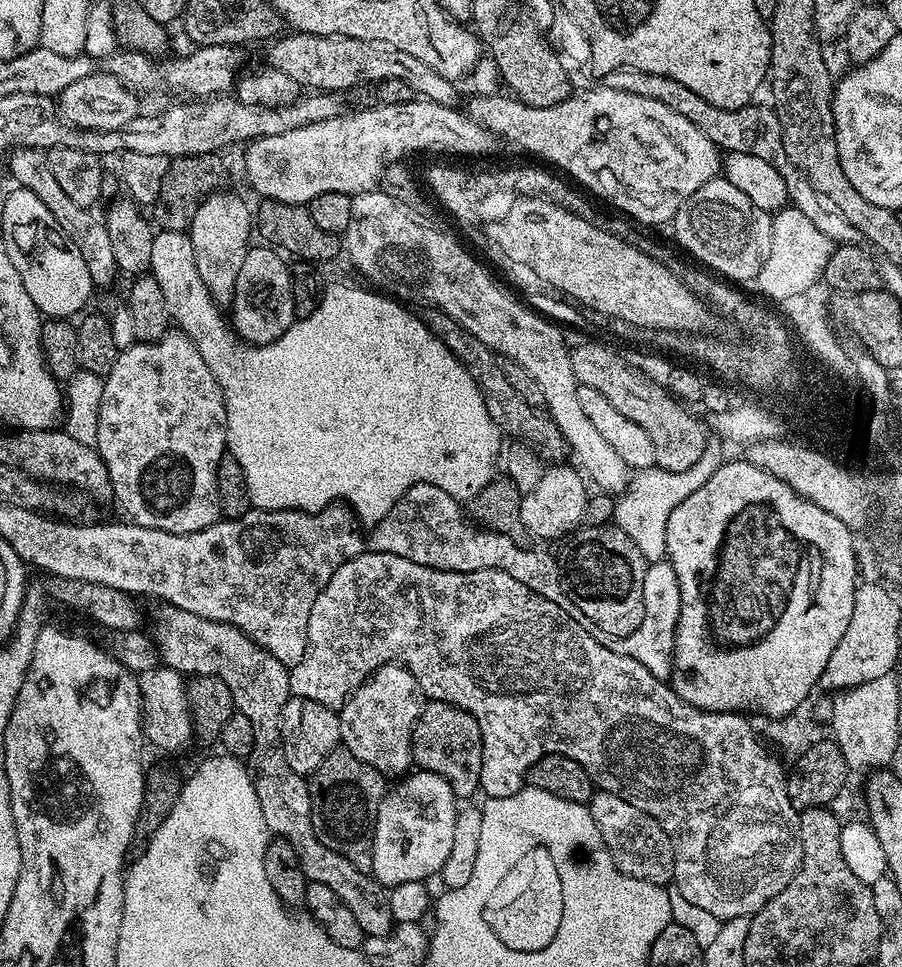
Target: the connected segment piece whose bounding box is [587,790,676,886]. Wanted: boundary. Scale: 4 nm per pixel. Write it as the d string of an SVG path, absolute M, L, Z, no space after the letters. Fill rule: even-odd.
M599 790L593 791L592 799L587 803L594 822L598 822L598 830L602 834L602 842L612 855L622 874L630 878L638 878L642 882L671 885L674 880L674 846L662 830L662 826L650 814L638 810L638 806L630 806L626 798L618 798L618 794L610 794Z

